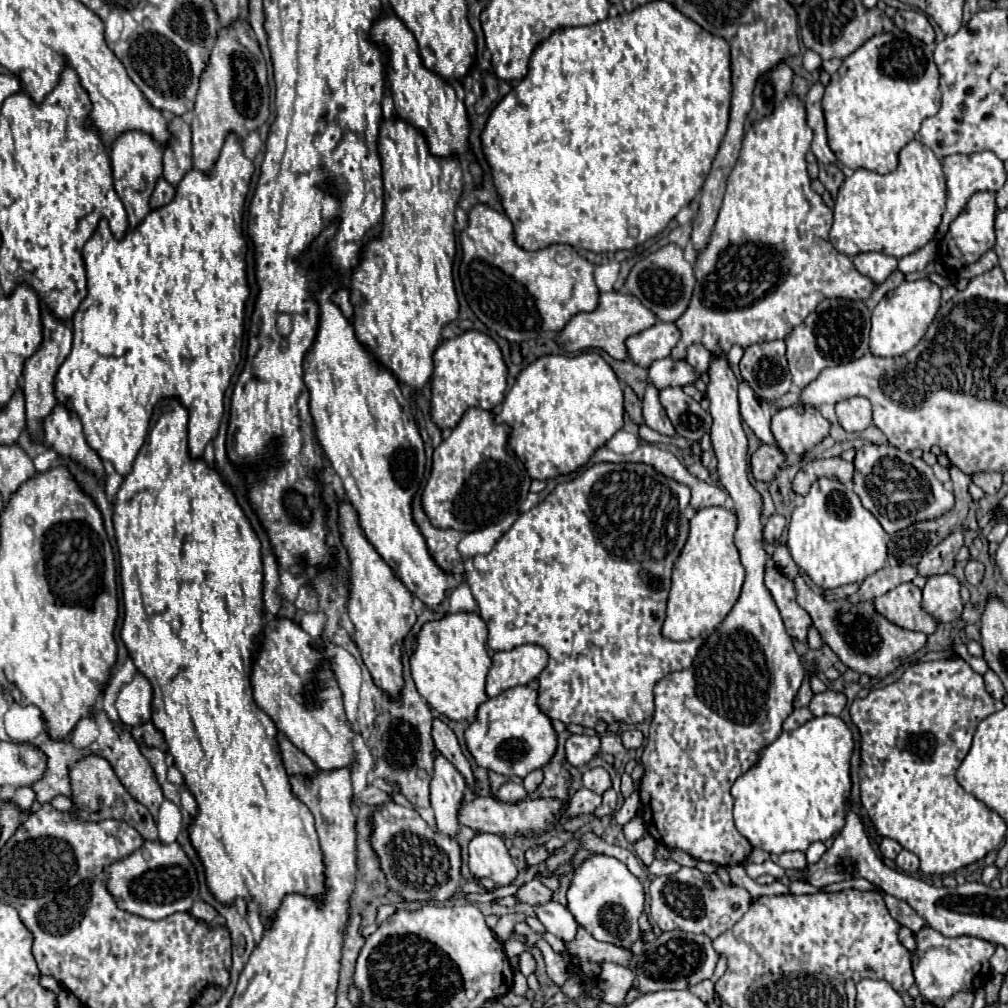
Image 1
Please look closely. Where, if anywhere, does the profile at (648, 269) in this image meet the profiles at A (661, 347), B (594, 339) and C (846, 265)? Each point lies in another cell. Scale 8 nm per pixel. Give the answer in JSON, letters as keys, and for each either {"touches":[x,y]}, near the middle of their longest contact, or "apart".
{"A":{"touches":[665,321]},"B":{"touches":[641,303]},"C":{"touches":[692,291]}}

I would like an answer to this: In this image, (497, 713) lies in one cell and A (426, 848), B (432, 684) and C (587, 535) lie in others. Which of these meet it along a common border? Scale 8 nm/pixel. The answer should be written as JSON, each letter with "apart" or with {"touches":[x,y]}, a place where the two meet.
{"A":"apart","B":{"touches":[476,709]},"C":{"touches":[539,707]}}

